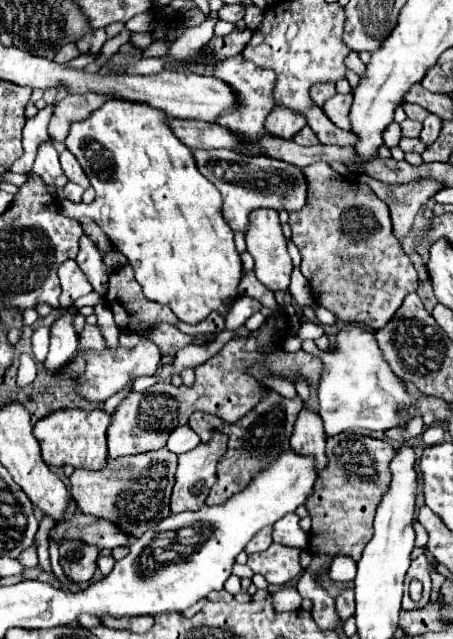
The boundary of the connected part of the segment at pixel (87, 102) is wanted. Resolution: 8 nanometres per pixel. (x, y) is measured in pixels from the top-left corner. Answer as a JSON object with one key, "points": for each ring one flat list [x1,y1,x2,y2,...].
{"points":[[84,93,84,95,68,95,60,103,56,103,48,133,50,137,64,141,68,135,68,127,76,119,84,119,88,113,92,113,96,107,104,103,104,97,98,93]]}

